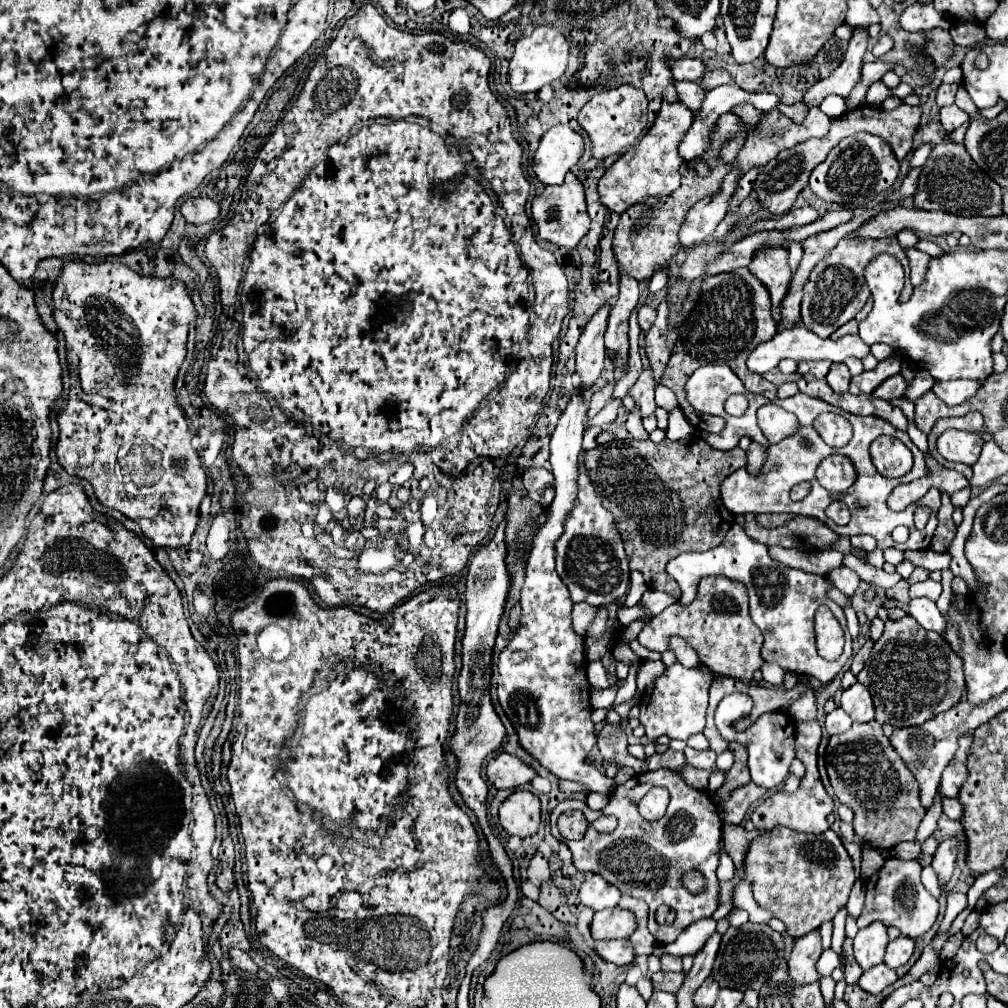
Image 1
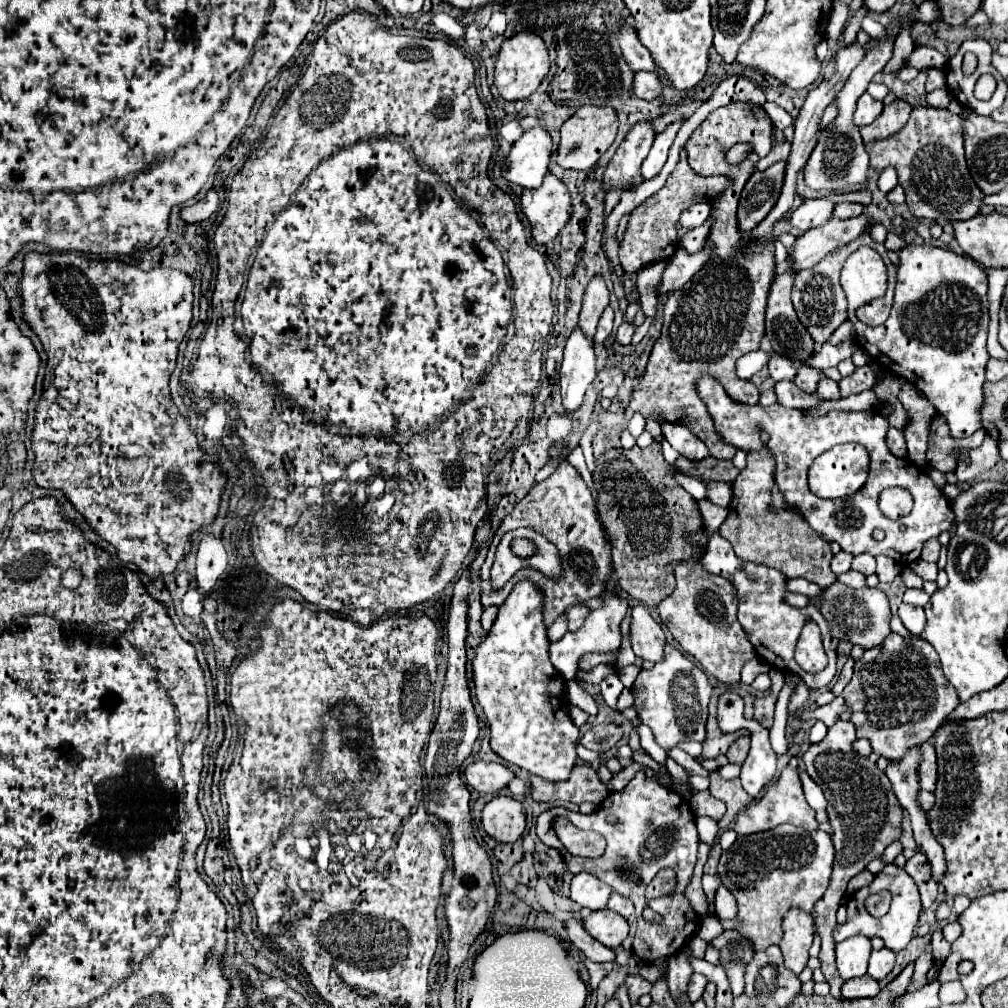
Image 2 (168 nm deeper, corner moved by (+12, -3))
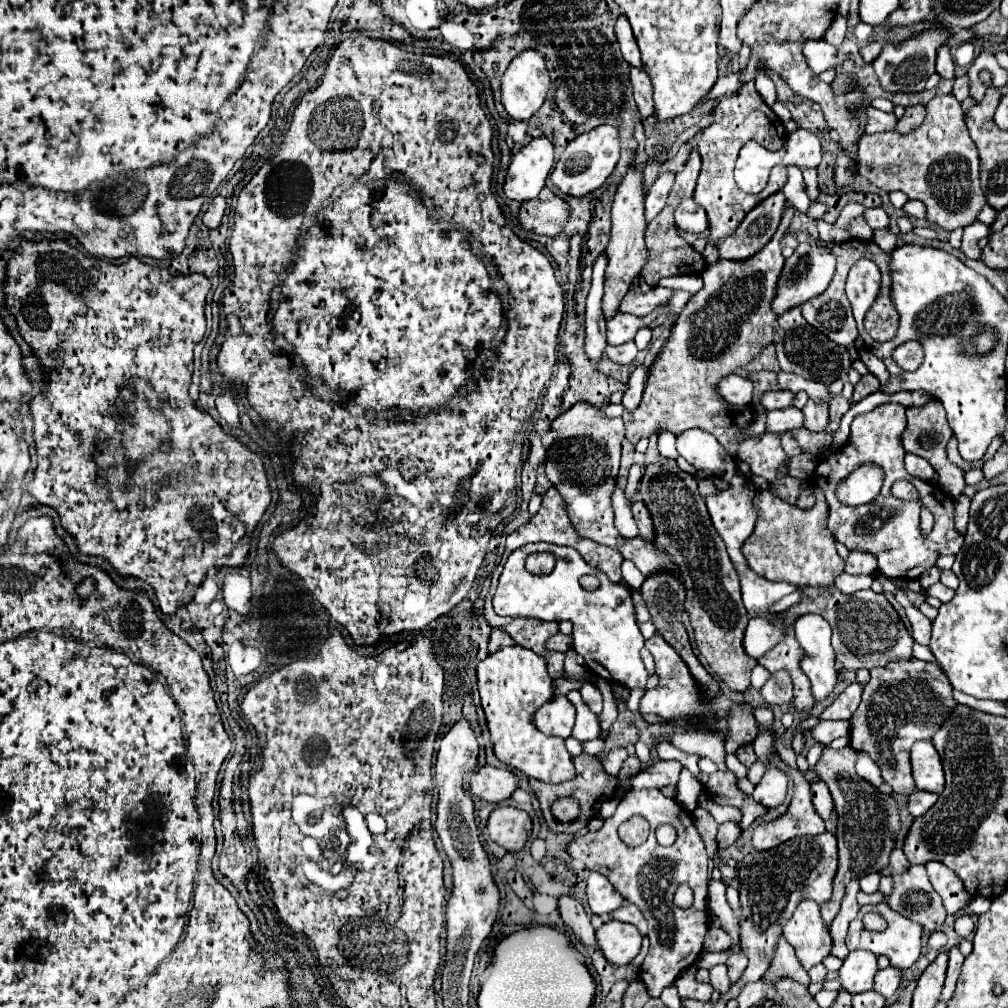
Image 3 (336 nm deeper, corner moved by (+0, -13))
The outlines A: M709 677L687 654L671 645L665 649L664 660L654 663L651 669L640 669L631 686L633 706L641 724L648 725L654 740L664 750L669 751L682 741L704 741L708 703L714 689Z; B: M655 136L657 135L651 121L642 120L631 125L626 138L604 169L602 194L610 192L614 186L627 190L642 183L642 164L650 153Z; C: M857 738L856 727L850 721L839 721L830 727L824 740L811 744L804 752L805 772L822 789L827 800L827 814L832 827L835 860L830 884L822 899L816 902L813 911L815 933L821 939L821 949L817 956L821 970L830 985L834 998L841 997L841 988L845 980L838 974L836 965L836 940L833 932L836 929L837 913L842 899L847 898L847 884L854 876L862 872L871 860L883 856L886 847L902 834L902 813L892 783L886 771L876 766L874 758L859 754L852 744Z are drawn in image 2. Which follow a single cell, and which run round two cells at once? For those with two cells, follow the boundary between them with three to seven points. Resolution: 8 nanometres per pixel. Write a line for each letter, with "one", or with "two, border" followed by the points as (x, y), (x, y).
A: one
B: one
C: one

